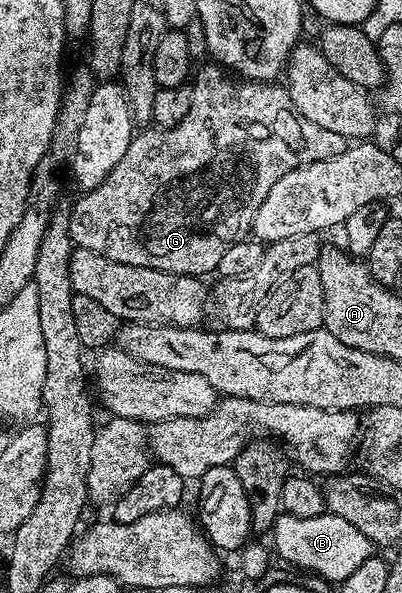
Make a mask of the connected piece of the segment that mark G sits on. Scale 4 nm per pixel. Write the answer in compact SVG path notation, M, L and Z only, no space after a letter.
M210 64L204 69L196 68L194 70L189 115L185 115L185 119L181 119L181 123L166 127L140 128L129 143L129 151L125 151L125 156L118 161L117 167L113 167L113 171L109 171L109 175L105 175L103 182L97 187L78 194L80 197L76 199L75 206L70 206L69 209L71 239L78 248L96 252L97 255L103 255L117 263L129 263L133 267L149 267L197 278L202 278L203 273L214 274L221 263L221 246L233 245L252 232L252 214L261 207L261 203L265 203L265 195L269 195L269 191L273 191L273 183L277 183L277 179L281 179L281 175L285 175L290 169L297 168L298 165L333 159L346 151L349 144L348 138L338 135L334 131L325 131L325 127L320 127L317 123L312 123L309 119L301 116L293 107L291 96L287 94L287 90L282 84L275 83L268 87L260 81L232 79L218 64Z

